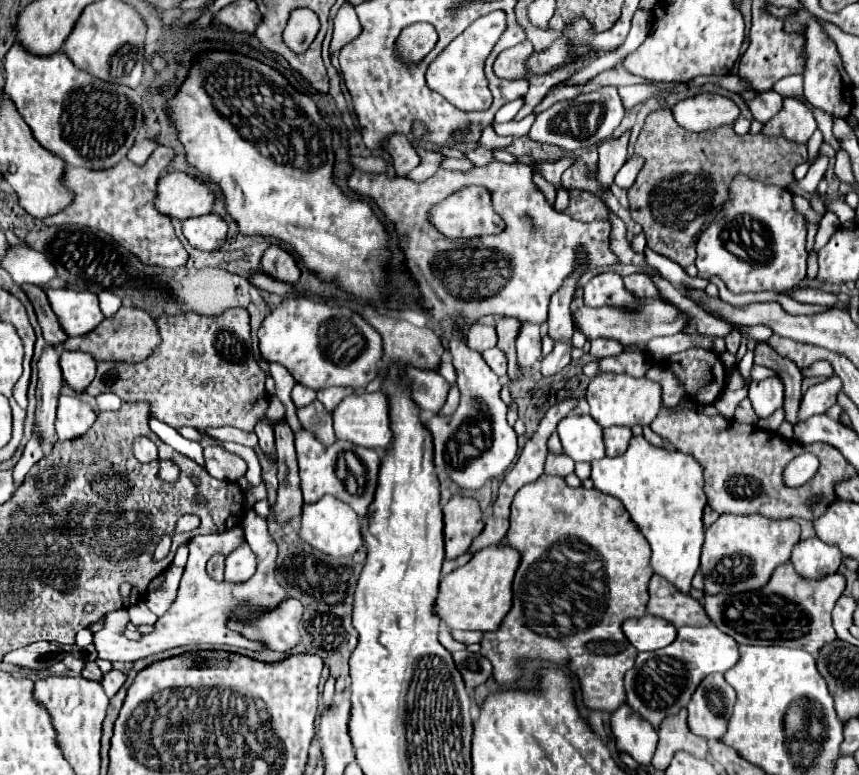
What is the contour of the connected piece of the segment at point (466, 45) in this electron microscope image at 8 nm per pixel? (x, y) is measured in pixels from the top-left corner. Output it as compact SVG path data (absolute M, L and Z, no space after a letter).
M502 11L488 13L474 21L458 39L452 41L446 53L438 55L438 59L428 67L426 81L428 87L438 91L444 99L448 99L454 107L462 111L484 111L490 107L490 91L484 77L484 61L492 51L492 45L498 41L502 31L506 29L506 17Z

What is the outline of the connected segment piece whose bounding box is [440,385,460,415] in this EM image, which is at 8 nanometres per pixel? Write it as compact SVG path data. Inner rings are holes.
M456 385L450 387L450 393L448 393L448 399L446 399L446 405L442 407L442 413L440 415L448 415L448 413L454 413L456 407L460 403L460 389Z

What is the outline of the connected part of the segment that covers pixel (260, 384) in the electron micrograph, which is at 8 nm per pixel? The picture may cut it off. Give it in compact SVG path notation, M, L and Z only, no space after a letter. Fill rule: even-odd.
M244 307L228 309L220 315L206 317L198 313L182 313L170 317L158 317L158 335L160 345L140 363L124 363L124 361L100 361L96 379L86 389L88 395L96 397L100 393L116 393L122 401L148 401L152 405L152 415L162 423L180 429L192 427L206 431L210 427L238 427L244 431L252 431L256 421L264 417L268 407L264 379L266 373L258 367L252 337L250 337L250 317Z

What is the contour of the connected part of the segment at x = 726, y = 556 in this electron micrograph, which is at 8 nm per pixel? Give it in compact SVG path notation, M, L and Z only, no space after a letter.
M720 515L720 519L706 529L706 539L702 547L700 569L704 573L704 591L708 595L716 593L732 595L732 593L762 589L770 581L774 569L790 561L790 551L798 541L800 541L800 525L794 519L776 521L776 519L766 519L762 515Z

